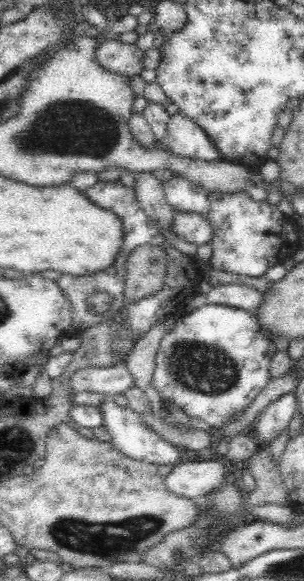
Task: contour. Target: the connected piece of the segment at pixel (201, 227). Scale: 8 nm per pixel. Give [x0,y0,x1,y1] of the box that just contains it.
[171,212,213,246]

